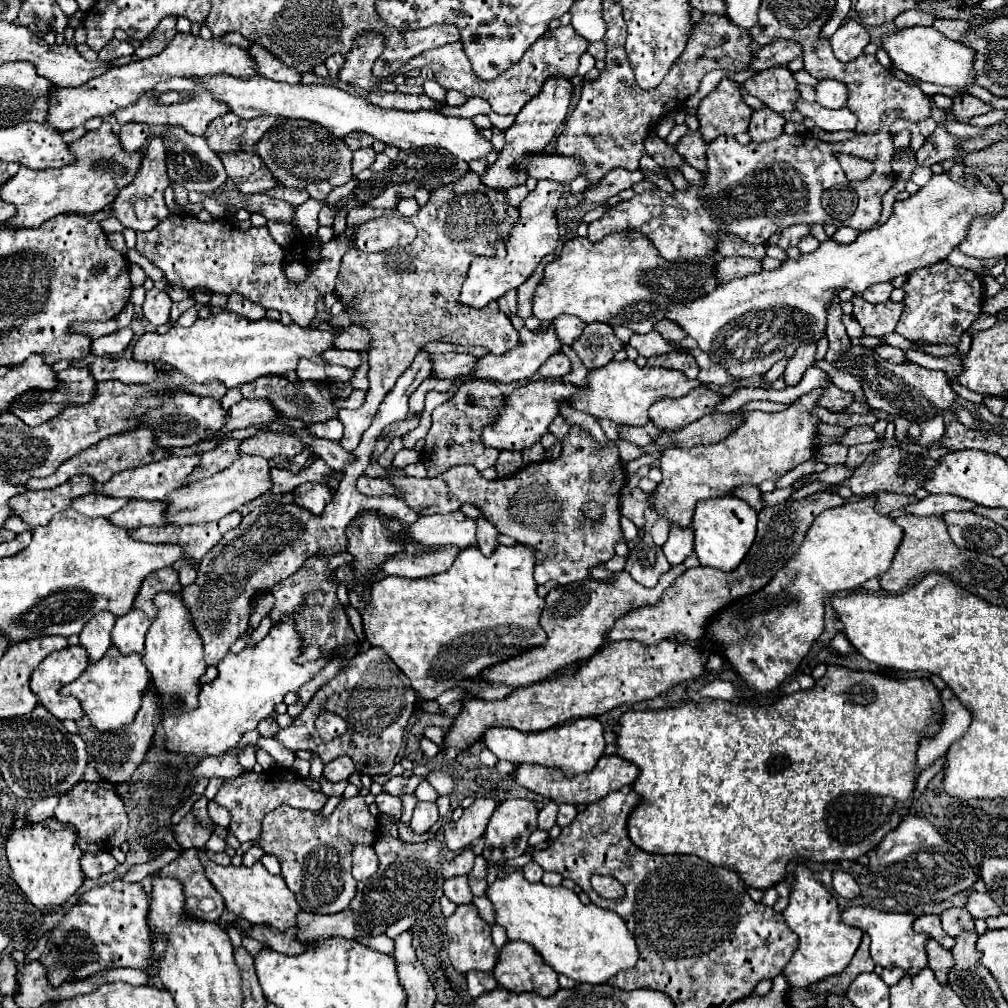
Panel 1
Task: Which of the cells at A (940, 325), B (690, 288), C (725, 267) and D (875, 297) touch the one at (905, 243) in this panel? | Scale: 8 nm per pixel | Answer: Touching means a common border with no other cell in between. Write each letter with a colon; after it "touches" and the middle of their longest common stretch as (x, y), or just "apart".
A: touches (927, 266)
B: touches (689, 301)
C: touches (740, 277)
D: touches (875, 284)

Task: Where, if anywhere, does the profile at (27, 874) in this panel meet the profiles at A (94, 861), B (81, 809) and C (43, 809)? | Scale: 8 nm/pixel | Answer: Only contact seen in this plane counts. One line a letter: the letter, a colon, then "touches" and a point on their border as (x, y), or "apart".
A: touches (81, 867)
B: touches (74, 829)
C: touches (38, 822)

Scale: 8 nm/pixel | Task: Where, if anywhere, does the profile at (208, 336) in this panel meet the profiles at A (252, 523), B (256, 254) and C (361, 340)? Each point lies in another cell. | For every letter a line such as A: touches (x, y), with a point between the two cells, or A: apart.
A: apart
B: touches (300, 325)
C: touches (333, 339)

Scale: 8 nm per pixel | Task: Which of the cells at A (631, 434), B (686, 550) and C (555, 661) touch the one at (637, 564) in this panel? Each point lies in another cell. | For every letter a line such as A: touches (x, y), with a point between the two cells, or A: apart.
A: apart
B: touches (664, 556)
C: touches (644, 585)

